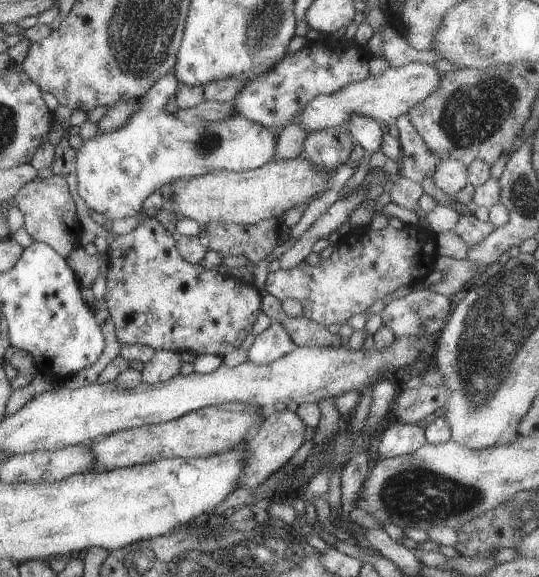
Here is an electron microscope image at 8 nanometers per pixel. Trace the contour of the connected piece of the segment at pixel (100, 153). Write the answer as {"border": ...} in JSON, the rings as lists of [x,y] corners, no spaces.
{"border":[[[173,71],[161,76],[137,101],[135,112],[129,120],[113,132],[97,132],[90,139],[83,140],[75,150],[73,174],[76,176],[77,194],[91,211],[102,214],[108,221],[139,216],[143,200],[160,186],[183,179],[196,178],[213,170],[243,171],[258,168],[272,161],[275,152],[276,133],[263,126],[250,122],[247,118],[235,115],[227,120],[216,122],[181,122],[173,114],[163,112],[163,106],[176,95],[179,84]]]}

